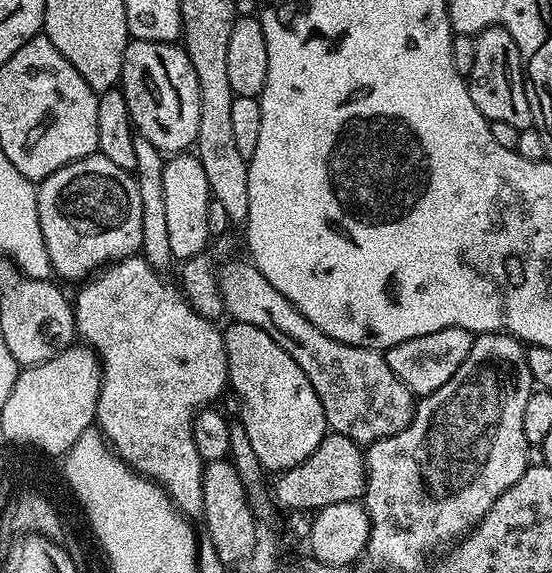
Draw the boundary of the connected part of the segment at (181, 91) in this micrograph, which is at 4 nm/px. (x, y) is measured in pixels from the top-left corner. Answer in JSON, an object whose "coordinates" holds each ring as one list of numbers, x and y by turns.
{"coordinates":[[133,39,124,52,120,89,137,133,157,150,173,156,197,143,200,128,200,88,192,60,178,42]]}

